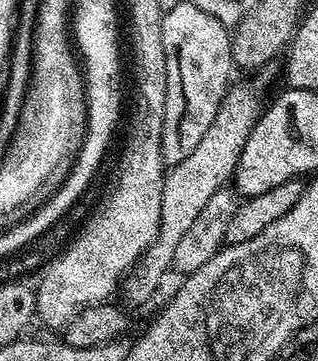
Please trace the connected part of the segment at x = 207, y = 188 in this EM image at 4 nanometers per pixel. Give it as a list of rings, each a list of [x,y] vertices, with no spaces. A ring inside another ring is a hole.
[[[269,63],[255,75],[249,76],[252,77],[249,81],[244,81],[241,85],[229,84],[228,91],[218,107],[218,115],[214,115],[214,123],[210,123],[210,128],[207,129],[206,135],[202,135],[198,147],[194,147],[194,151],[190,151],[190,155],[186,155],[182,163],[171,166],[165,172],[160,230],[154,243],[150,243],[148,250],[141,255],[134,272],[122,285],[122,294],[124,293],[130,304],[136,305],[139,301],[151,299],[152,292],[159,287],[160,280],[164,277],[164,272],[172,269],[174,247],[178,247],[178,239],[182,239],[186,227],[193,225],[194,218],[210,200],[210,195],[225,188],[226,183],[233,180],[242,147],[246,147],[250,131],[266,108],[268,88],[271,87],[272,80],[278,77],[276,67],[275,64]]]

